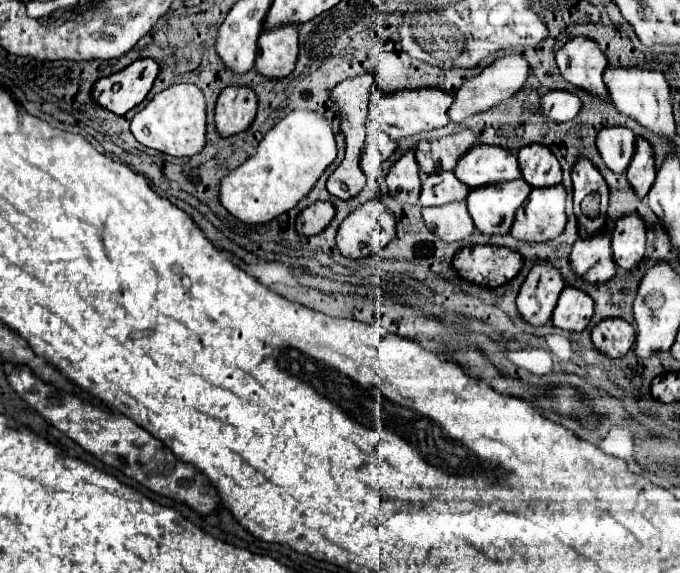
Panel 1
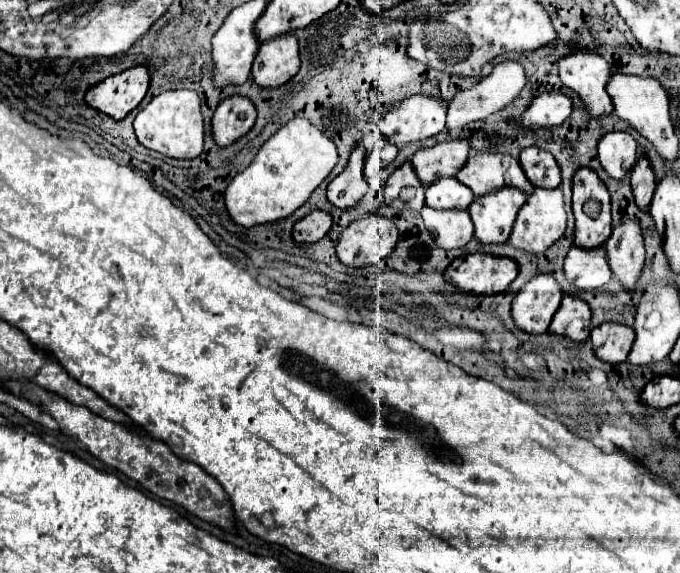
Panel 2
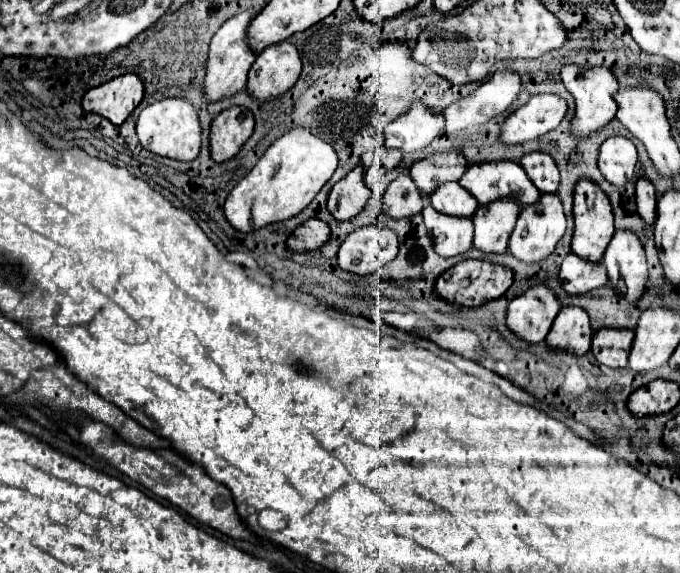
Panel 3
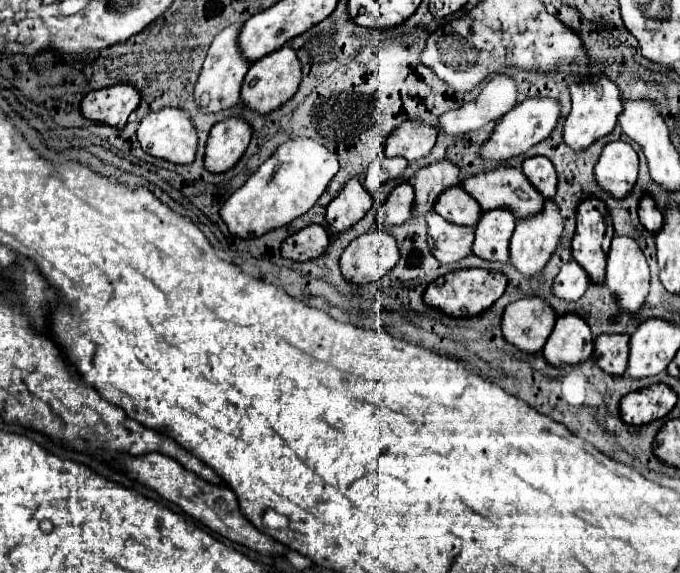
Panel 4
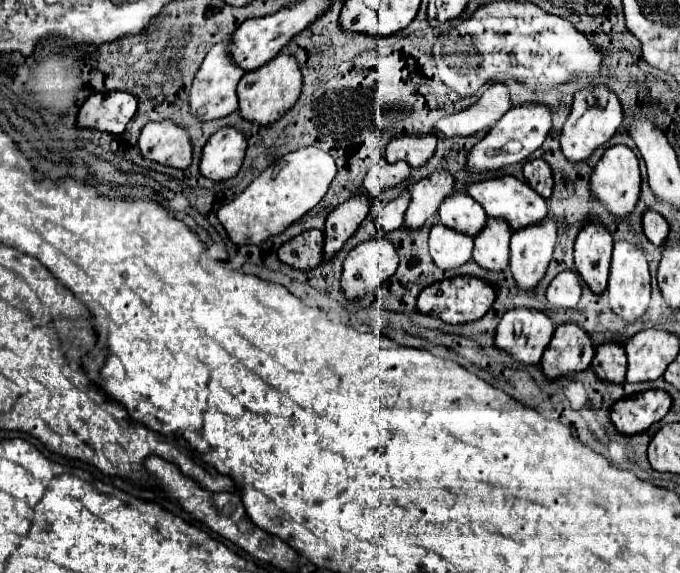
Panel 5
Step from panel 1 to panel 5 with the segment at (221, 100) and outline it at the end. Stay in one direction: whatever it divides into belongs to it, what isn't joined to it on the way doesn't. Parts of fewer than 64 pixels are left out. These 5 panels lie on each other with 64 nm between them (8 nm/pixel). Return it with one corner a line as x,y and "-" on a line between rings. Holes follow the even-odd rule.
234,126
220,128
204,146
200,172
210,180
228,180
236,176
246,146
248,140
240,130
236,130

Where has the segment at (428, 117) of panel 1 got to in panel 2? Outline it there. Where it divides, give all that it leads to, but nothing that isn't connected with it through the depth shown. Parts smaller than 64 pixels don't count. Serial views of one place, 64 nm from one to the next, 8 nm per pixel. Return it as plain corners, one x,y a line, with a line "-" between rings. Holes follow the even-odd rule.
414,94
396,104
392,104
382,122
378,122
380,132
394,142
398,148
430,138
444,130
446,126
448,102
436,96

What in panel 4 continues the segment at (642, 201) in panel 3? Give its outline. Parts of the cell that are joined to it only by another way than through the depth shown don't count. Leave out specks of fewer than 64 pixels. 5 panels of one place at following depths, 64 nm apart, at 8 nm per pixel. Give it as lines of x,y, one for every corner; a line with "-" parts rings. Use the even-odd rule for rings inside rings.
646,194
642,200
640,200
640,206
638,206
638,214
640,214
640,222
648,228
648,230
652,230
652,232
656,232
660,226
662,226
662,212
658,210
658,206
656,206
656,202
654,202
654,198
650,196
650,194

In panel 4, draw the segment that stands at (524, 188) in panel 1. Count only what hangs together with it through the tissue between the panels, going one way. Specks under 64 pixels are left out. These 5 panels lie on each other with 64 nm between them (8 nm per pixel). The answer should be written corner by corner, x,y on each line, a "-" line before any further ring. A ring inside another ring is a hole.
506,208
482,212
476,226
472,252
484,260
508,262
508,242
516,226
516,216

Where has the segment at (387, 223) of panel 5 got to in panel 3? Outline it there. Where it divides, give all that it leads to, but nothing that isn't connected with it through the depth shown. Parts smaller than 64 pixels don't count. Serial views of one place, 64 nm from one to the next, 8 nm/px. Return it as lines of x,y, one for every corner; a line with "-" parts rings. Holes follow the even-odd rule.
404,170
396,180
390,182
382,200
382,212
390,214
392,218
406,218
416,212
422,212
424,196
420,194
418,186

